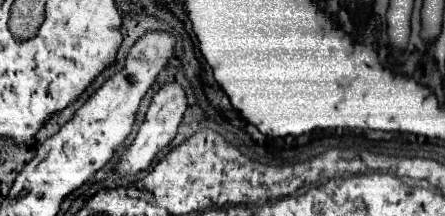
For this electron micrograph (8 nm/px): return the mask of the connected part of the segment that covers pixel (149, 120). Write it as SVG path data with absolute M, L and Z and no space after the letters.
M168 83L168 85L164 85L164 87L152 97L152 103L150 103L150 107L148 107L148 111L146 111L144 123L140 125L140 129L138 129L138 133L136 133L132 145L120 155L120 159L118 159L118 163L114 165L112 171L114 171L118 177L126 177L126 175L136 175L136 173L148 169L148 165L152 163L152 159L156 157L156 153L176 137L176 131L178 131L178 125L180 125L180 121L182 121L182 115L184 115L184 111L186 111L186 107L188 107L188 101L186 101L184 89L182 89L178 83Z

